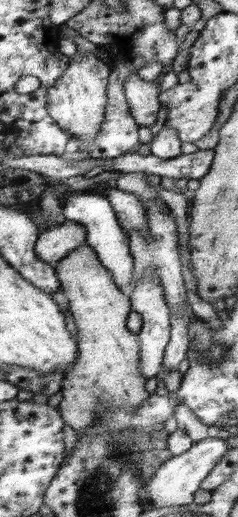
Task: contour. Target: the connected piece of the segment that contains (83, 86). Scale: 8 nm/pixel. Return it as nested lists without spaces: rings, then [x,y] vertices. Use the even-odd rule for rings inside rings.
[[[87,54],[79,62],[70,63],[59,80],[48,89],[47,106],[50,116],[59,127],[67,131],[70,137],[78,139],[96,139],[101,125],[106,121],[106,109],[109,98],[107,85],[110,84],[111,67],[103,64],[97,56]]]

